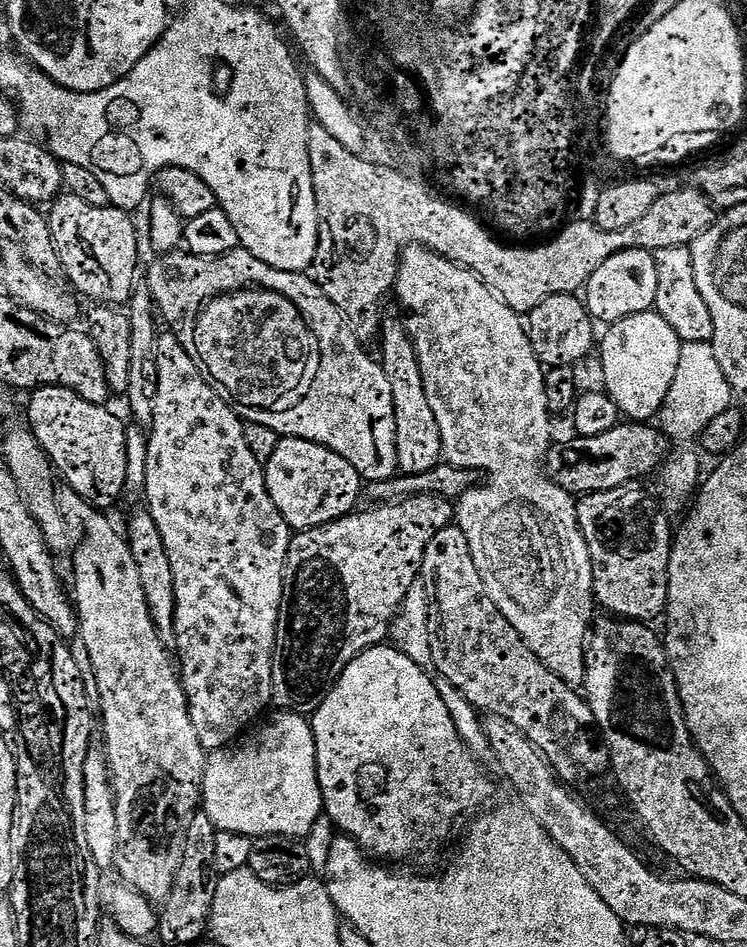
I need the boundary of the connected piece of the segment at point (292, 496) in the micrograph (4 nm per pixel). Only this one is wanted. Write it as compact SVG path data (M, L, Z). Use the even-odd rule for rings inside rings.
M285 436L279 439L276 444L280 449L280 454L292 454L298 458L284 458L284 466L278 466L276 472L264 472L264 486L277 506L278 511L283 515L283 523L293 531L307 530L311 527L309 519L296 520L300 516L300 511L307 504L312 504L316 500L316 495L320 492L320 484L324 487L324 492L332 496L333 500L340 504L330 514L332 520L339 520L355 509L354 504L358 490L356 486L361 485L361 475L355 470L352 462L314 440L308 441L298 437ZM274 474L274 478L272 476Z

